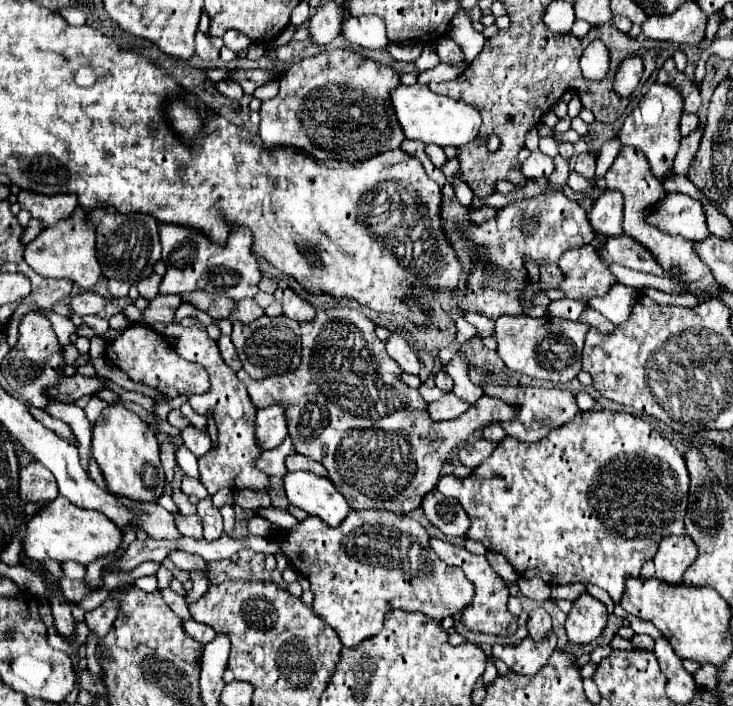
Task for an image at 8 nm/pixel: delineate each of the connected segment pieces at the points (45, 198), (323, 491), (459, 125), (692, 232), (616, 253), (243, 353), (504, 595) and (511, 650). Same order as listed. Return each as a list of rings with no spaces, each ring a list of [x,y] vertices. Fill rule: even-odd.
[[[20,191],[18,203],[22,209],[30,211],[32,217],[40,219],[42,229],[52,227],[60,219],[68,219],[78,207],[76,197],[72,195],[40,195],[30,191]]]
[[[294,471],[284,475],[284,491],[288,501],[306,511],[312,517],[320,517],[330,527],[342,523],[348,515],[348,501],[336,493],[336,487],[328,477],[320,477],[308,471]]]
[[[414,83],[410,87],[398,85],[394,91],[390,91],[390,99],[406,139],[434,143],[440,147],[446,147],[446,145],[462,147],[470,143],[480,129],[480,113],[474,107],[444,95],[436,95],[428,89],[428,85],[420,85],[420,83]]]
[[[668,193],[666,199],[652,209],[648,223],[656,225],[664,233],[682,235],[690,241],[704,241],[710,235],[702,205],[682,193]]]
[[[628,235],[608,237],[604,241],[604,245],[598,247],[598,255],[606,265],[618,263],[618,265],[624,265],[624,267],[630,267],[636,271],[644,271],[644,273],[652,273],[658,277],[666,275],[664,269],[660,269],[660,265],[656,265],[654,257]]]
[[[260,317],[248,325],[234,323],[232,343],[244,365],[244,371],[252,379],[266,379],[272,375],[284,375],[300,365],[300,325],[288,317]]]
[[[430,537],[430,547],[434,549],[434,553],[446,563],[446,565],[454,565],[454,567],[460,567],[466,575],[466,579],[474,585],[474,601],[462,611],[462,617],[460,621],[470,629],[470,631],[476,631],[476,633],[486,633],[486,635],[502,635],[502,637],[508,637],[512,635],[512,613],[508,611],[508,597],[510,597],[510,591],[508,591],[508,585],[506,581],[494,573],[494,569],[490,567],[488,559],[484,555],[472,555],[468,553],[464,547],[460,545],[454,545],[454,543],[448,543],[448,541],[442,541],[442,539],[436,539],[436,537]]]
[[[552,633],[542,643],[534,643],[532,639],[524,639],[520,645],[504,647],[504,645],[492,645],[492,657],[500,659],[518,675],[536,675],[552,651],[556,649],[556,635]]]

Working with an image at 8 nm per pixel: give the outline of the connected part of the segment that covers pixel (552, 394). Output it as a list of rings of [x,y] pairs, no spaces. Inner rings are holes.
[[[482,383],[484,395],[490,397],[498,397],[502,401],[508,401],[508,405],[516,405],[518,413],[512,421],[504,421],[502,429],[510,435],[516,437],[520,441],[540,441],[542,437],[546,437],[548,431],[558,429],[562,425],[566,425],[568,421],[572,421],[572,417],[578,413],[574,395],[570,391],[562,391],[562,389],[540,389],[540,387],[502,387],[502,385],[494,385],[494,383]]]

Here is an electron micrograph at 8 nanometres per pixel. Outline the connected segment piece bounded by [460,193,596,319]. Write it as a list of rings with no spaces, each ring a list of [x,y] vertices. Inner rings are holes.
[[[546,193],[522,203],[510,203],[500,209],[498,215],[482,225],[466,223],[466,229],[476,247],[484,249],[484,257],[480,257],[468,277],[466,297],[462,299],[464,311],[478,311],[496,319],[500,315],[516,315],[524,313],[518,301],[518,291],[526,289],[526,303],[532,305],[532,281],[522,263],[522,255],[528,255],[540,263],[540,281],[538,289],[544,291],[548,287],[558,287],[562,281],[558,259],[564,251],[594,243],[596,233],[592,231],[586,211],[564,193]]]

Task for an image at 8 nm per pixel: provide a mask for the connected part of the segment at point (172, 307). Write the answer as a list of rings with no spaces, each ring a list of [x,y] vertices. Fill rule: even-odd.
[[[158,295],[150,301],[139,322],[152,326],[153,323],[170,324],[174,320],[174,313],[178,309],[180,299],[176,295]]]

